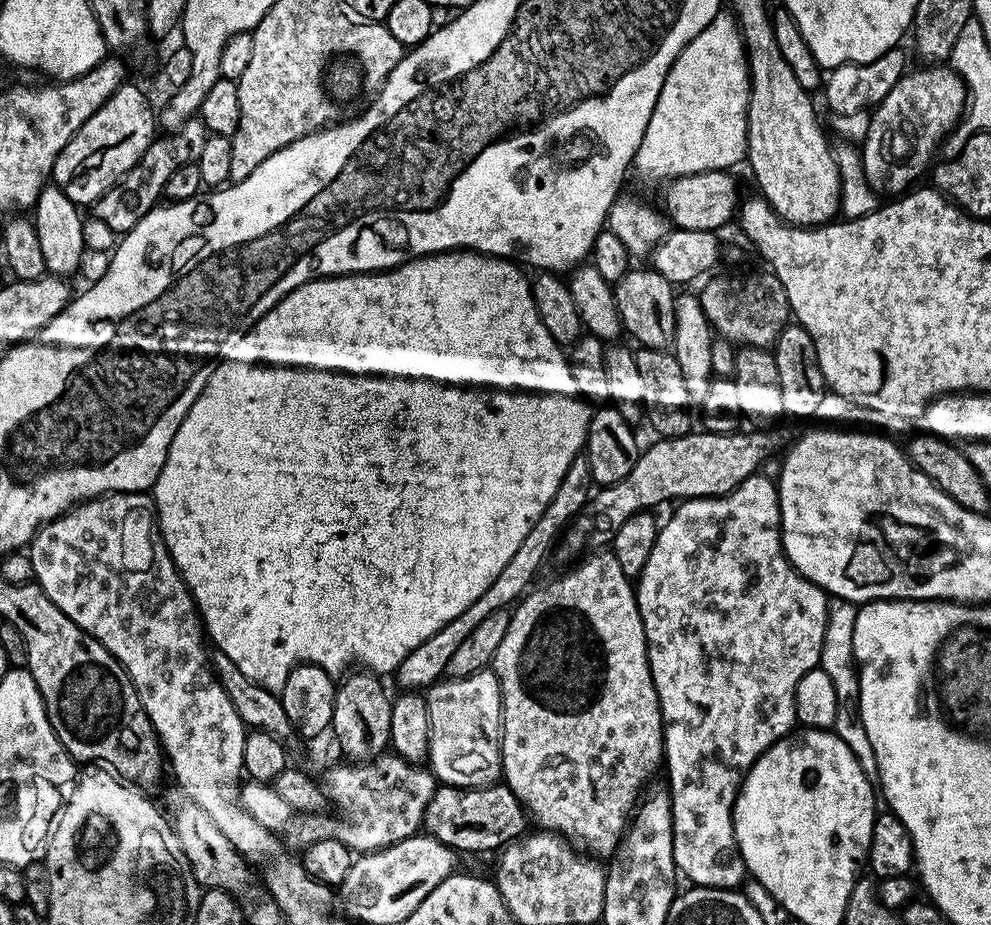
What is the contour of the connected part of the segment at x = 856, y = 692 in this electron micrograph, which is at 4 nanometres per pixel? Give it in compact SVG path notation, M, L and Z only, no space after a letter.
M831 597L827 608L826 633L823 634L822 654L818 667L826 670L830 682L834 682L834 690L838 690L838 718L835 733L846 746L850 746L850 754L858 758L858 766L862 766L862 774L873 786L879 785L878 758L874 758L874 746L870 746L870 738L866 735L866 726L862 726L860 717L860 673L854 654L854 622L857 621L859 609L852 601Z

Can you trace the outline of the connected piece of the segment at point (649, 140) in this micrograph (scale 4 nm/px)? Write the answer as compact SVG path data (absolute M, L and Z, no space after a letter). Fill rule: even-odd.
M721 10L715 18L698 35L688 43L678 54L678 58L670 66L666 74L666 82L662 82L662 94L658 94L658 102L654 102L654 114L650 114L650 126L646 126L646 134L642 134L642 146L638 146L634 161L635 171L640 171L648 180L661 180L667 182L676 179L677 176L689 176L699 172L710 170L735 169L735 164L745 159L748 150L748 90L750 81L748 79L748 54L744 47L742 29L735 17L727 11Z

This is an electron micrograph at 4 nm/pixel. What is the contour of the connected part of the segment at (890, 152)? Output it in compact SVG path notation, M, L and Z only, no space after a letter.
M920 67L924 68L905 71L890 94L875 105L870 130L862 141L865 177L873 191L884 198L907 193L915 180L933 167L948 133L959 125L970 100L964 81L951 67Z

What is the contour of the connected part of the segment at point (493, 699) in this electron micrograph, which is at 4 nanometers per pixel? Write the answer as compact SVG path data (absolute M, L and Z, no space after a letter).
M491 667L466 678L441 678L427 689L430 750L427 763L441 785L485 788L502 776L500 753L500 680Z

